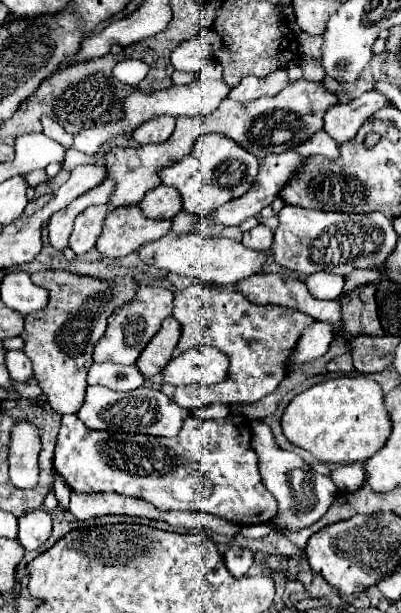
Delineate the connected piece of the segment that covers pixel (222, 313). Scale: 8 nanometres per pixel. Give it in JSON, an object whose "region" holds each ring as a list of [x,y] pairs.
{"region":[[[196,283],[174,293],[174,317],[182,325],[180,351],[188,351],[198,343],[220,347],[230,357],[228,377],[218,385],[180,385],[176,387],[174,401],[186,409],[200,409],[212,403],[254,403],[272,393],[288,373],[288,357],[298,343],[306,325],[314,319],[300,311],[286,307],[256,307],[248,303],[238,291],[212,289]]]}

